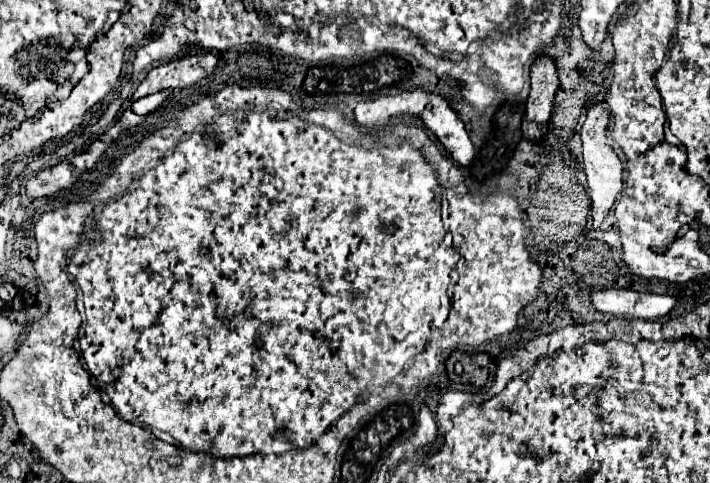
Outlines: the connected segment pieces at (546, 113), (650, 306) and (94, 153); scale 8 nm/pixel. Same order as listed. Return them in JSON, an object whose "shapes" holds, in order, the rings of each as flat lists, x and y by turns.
{"shapes":[[[538,56,530,68,530,96,526,100,526,116,522,132,530,140,540,140,552,116,552,102,558,90,558,74,550,56]],[[592,290,590,300,594,310,600,316,624,316,624,318,642,318,642,320,660,320,666,316,678,302,678,298,669,295,644,294,632,290]],[[96,140,96,144,92,144,90,148,88,148,88,162,86,162,86,166,84,168,92,168,96,162,98,162,98,158,100,158,100,154,104,152,104,144,102,144,102,140]]]}

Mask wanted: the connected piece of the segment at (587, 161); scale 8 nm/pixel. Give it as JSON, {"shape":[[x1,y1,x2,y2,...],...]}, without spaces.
{"shape":[[592,104,586,112,586,122,584,122,582,132,580,132,582,144,584,144,584,152,582,152,584,154,584,172,586,172,590,200,592,200,592,228,594,230,598,230,602,226,610,208,616,202,618,192,622,190,622,162,610,146,608,124,610,124,610,112,600,104]]}

